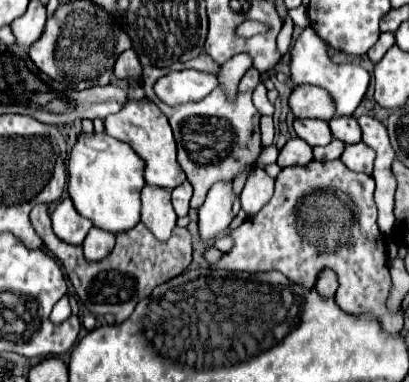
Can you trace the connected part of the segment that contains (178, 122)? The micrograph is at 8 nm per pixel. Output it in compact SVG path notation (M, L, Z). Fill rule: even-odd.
M201 53L201 57L195 57L193 61L187 61L187 63L175 63L173 67L165 67L165 69L145 67L143 69L143 89L145 89L145 97L149 101L153 101L171 123L171 129L173 129L173 135L177 141L177 161L179 161L181 169L185 171L187 181L193 185L191 207L199 209L203 205L211 185L215 185L219 181L223 181L223 183L233 181L237 175L245 173L245 169L249 165L255 165L255 161L263 149L261 133L259 133L259 117L261 115L251 101L251 93L253 93L255 85L259 83L259 71L251 67L243 75L235 101L227 101L225 93L217 87L203 101L173 105L173 107L165 105L153 93L153 83L168 74L171 69L185 69L185 67L193 67L193 69L209 71L209 73L219 71L219 65L207 53Z

